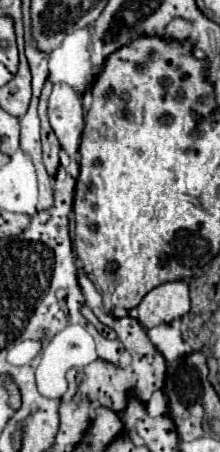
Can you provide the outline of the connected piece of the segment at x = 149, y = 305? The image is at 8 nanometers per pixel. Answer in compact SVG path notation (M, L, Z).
M167 282L153 288L137 306L139 322L145 328L173 322L189 312L189 286L187 282Z

